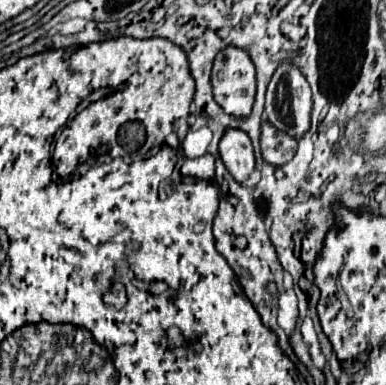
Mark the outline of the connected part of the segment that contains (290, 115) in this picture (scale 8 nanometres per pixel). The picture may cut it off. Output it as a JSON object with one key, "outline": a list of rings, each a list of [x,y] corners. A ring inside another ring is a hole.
{"outline":[[[293,62],[279,64],[267,84],[267,94],[265,94],[265,114],[269,122],[275,128],[299,138],[309,128],[309,112],[311,112],[311,88],[307,78]]]}

